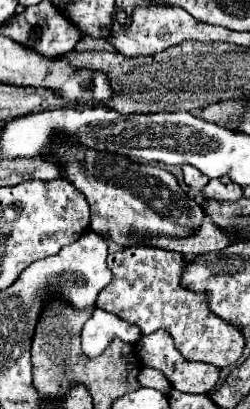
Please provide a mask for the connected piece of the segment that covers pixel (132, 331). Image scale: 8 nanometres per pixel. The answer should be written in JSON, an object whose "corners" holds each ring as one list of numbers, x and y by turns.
{"corners":[[96,309,90,321,82,328,81,346,86,356,98,357,114,337,119,337,130,345,136,345,142,337,142,331,138,325,130,325,112,313]]}

